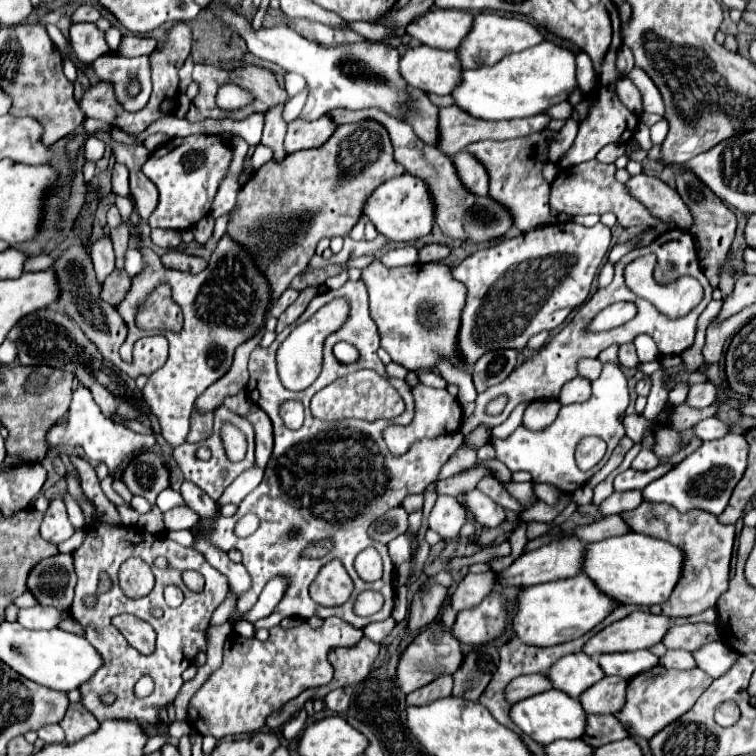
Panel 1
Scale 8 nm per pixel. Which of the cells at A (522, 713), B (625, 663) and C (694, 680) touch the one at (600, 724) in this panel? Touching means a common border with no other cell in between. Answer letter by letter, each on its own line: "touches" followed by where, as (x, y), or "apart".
A: touches (585, 725)
B: apart
C: touches (622, 725)

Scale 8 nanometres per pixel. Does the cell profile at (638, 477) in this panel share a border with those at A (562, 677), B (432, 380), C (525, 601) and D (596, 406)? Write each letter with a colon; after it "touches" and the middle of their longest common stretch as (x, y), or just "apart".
A: apart
B: apart
C: apart
D: apart

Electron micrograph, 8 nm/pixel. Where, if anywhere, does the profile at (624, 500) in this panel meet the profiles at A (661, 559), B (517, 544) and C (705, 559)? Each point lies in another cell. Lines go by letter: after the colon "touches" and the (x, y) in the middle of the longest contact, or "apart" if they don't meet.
A: apart
B: apart
C: touches (632, 509)

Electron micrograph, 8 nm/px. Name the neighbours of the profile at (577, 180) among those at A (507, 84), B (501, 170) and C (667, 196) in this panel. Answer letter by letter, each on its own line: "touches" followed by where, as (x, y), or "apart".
A: apart
B: touches (548, 201)
C: touches (643, 205)

